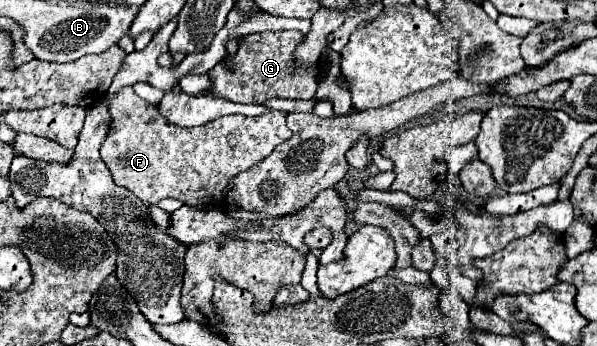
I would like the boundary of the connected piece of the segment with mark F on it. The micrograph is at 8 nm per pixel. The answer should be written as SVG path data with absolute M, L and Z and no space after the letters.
M130 86L120 88L108 102L110 108L110 130L106 134L106 140L100 148L102 160L106 162L114 184L128 188L134 196L138 196L146 204L158 204L162 198L176 198L186 206L216 206L222 200L222 192L230 178L236 174L252 168L278 144L290 138L290 130L286 126L286 114L284 112L266 112L262 116L220 116L212 122L206 122L196 128L180 128L172 122L168 122L158 106L148 104L140 96L134 94Z

